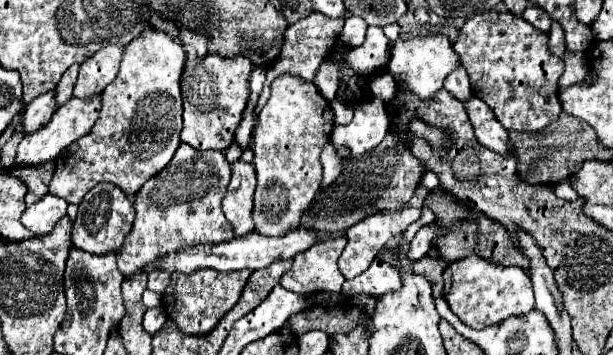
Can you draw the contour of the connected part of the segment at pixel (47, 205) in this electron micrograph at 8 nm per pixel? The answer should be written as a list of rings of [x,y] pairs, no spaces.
[[[47,193],[39,203],[25,209],[25,213],[21,215],[21,225],[25,225],[25,229],[35,233],[37,237],[43,237],[53,231],[55,223],[67,214],[67,207],[68,203],[64,199]]]

